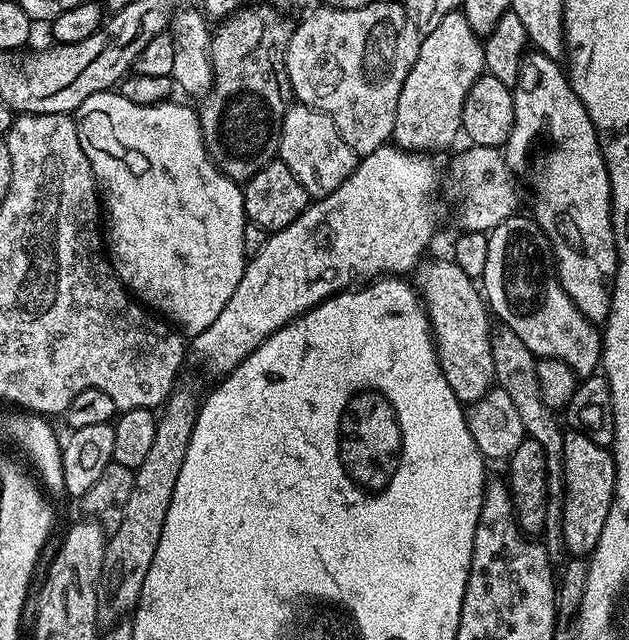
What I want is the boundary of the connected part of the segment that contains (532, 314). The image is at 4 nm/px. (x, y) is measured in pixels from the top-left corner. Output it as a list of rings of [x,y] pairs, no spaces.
[[[513,215],[490,231],[487,236],[481,291],[490,311],[496,317],[499,315],[498,319],[507,324],[509,330],[513,330],[513,334],[517,334],[521,342],[525,342],[525,346],[529,346],[529,350],[535,353],[536,357],[557,358],[571,367],[575,375],[580,378],[592,375],[600,367],[603,359],[603,337],[600,329],[592,324],[589,318],[585,318],[581,310],[577,310],[569,294],[565,294],[565,290],[560,286],[559,275],[555,273],[555,257],[551,254],[549,238],[530,215]]]

